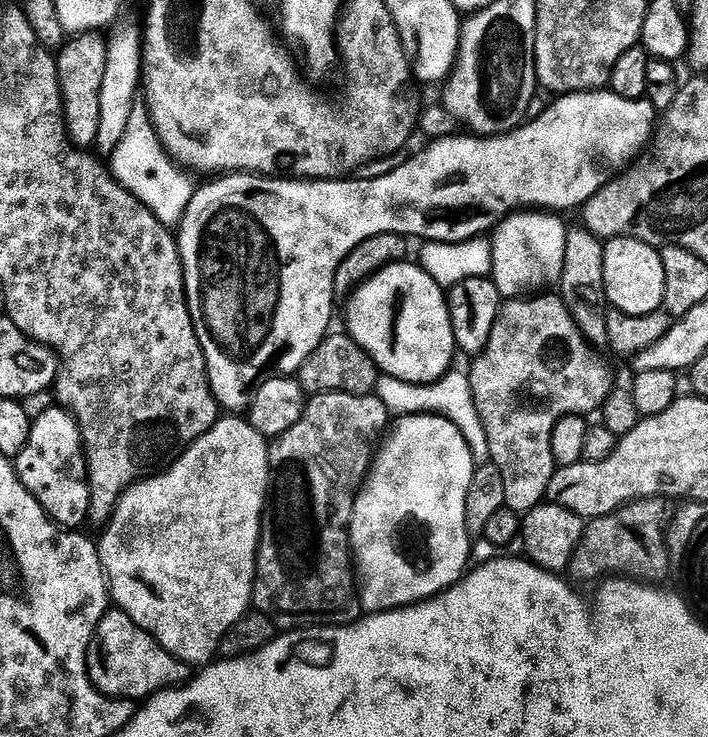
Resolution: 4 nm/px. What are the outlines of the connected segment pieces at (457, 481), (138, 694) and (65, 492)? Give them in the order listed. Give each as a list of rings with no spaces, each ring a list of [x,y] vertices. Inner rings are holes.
[[[421,414],[405,416],[395,421],[394,427],[387,433],[386,439],[379,445],[370,465],[370,471],[363,481],[364,489],[356,492],[356,505],[352,511],[350,543],[354,557],[354,572],[358,577],[358,604],[361,609],[365,608],[363,610],[365,613],[375,614],[393,612],[396,608],[411,608],[413,604],[427,602],[432,597],[440,595],[441,592],[448,591],[453,584],[460,583],[470,568],[468,555],[472,552],[473,537],[466,526],[466,494],[470,494],[470,482],[474,478],[477,467],[477,461],[472,459],[472,451],[466,438],[458,430],[458,426],[451,424],[444,416]]]
[[[113,607],[104,615],[102,622],[98,622],[88,647],[88,677],[103,696],[113,700],[143,702],[157,692],[187,684],[190,668],[183,660],[167,652],[146,630],[142,630],[134,618]]]
[[[60,406],[48,408],[43,414],[32,421],[32,429],[30,430],[30,442],[26,442],[26,450],[22,450],[22,454],[15,457],[14,467],[18,478],[22,482],[22,486],[26,486],[26,490],[30,490],[30,494],[34,494],[36,501],[41,504],[51,518],[61,529],[76,530],[81,526],[80,523],[85,523],[88,520],[88,511],[90,510],[90,502],[92,501],[92,487],[88,484],[88,458],[86,455],[86,447],[84,445],[84,437],[80,433],[80,425],[76,422],[76,417],[71,412]]]

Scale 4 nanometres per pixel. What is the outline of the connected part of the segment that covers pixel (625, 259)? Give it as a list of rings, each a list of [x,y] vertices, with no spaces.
[[[620,236],[604,244],[604,292],[608,303],[625,316],[648,316],[661,311],[668,285],[666,261],[655,247],[641,240]]]

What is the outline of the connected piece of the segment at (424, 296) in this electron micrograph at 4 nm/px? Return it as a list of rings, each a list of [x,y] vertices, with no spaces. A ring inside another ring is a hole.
[[[401,262],[376,272],[347,297],[348,328],[351,336],[376,363],[383,375],[393,376],[411,384],[432,384],[453,367],[452,355],[457,355],[456,335],[452,329],[452,313],[448,307],[445,289],[419,263]]]

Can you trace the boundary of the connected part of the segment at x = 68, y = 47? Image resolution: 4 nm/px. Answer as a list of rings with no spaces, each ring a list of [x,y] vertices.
[[[87,34],[69,39],[56,56],[68,139],[80,150],[91,149],[98,138],[99,98],[102,95],[102,84],[106,75],[107,52],[108,45],[103,35]]]

